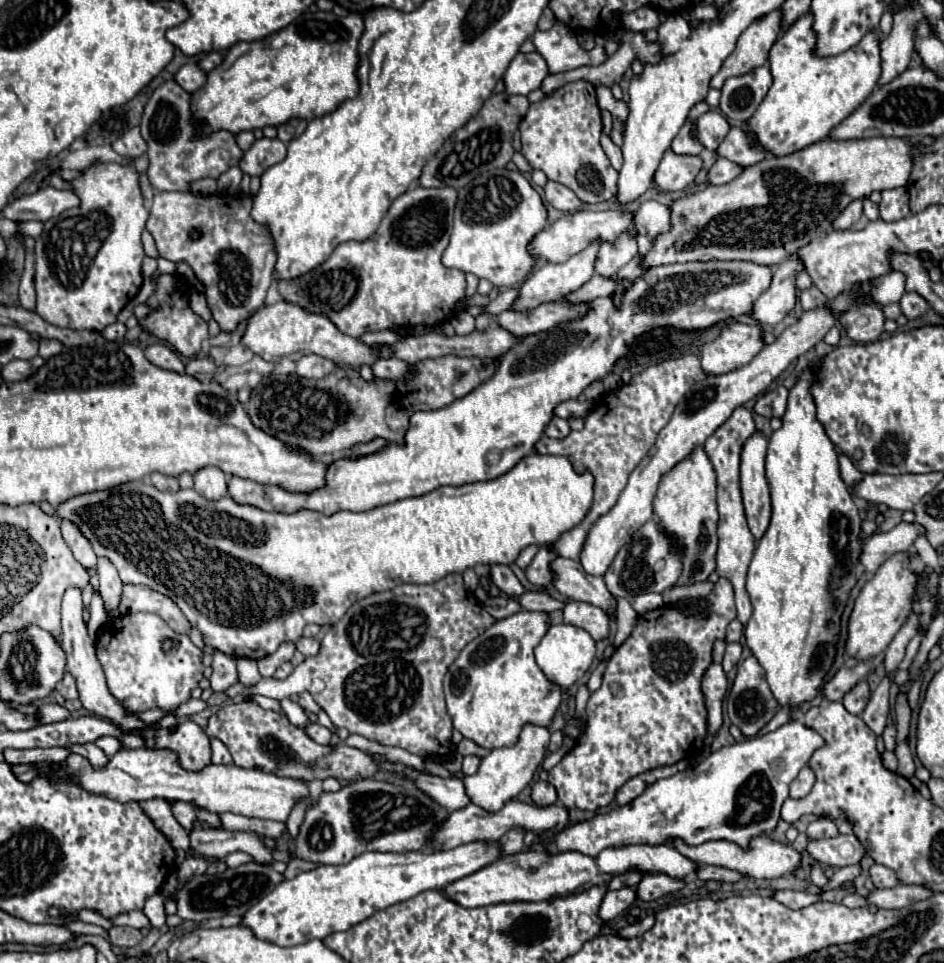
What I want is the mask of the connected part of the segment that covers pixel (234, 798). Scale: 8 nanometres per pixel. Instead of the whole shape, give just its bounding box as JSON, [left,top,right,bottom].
[12,748,308,822]

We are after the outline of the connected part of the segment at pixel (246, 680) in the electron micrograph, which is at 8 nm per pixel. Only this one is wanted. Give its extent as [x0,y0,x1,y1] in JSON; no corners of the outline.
[236,658,262,686]

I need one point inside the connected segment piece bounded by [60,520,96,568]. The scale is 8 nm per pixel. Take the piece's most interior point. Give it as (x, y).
(80, 547)

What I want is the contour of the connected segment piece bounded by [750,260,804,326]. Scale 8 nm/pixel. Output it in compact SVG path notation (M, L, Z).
M786 260L774 268L774 278L770 288L758 296L750 312L750 316L760 326L774 326L788 312L794 310L794 304L796 304L794 274L802 268L804 266L798 260Z

